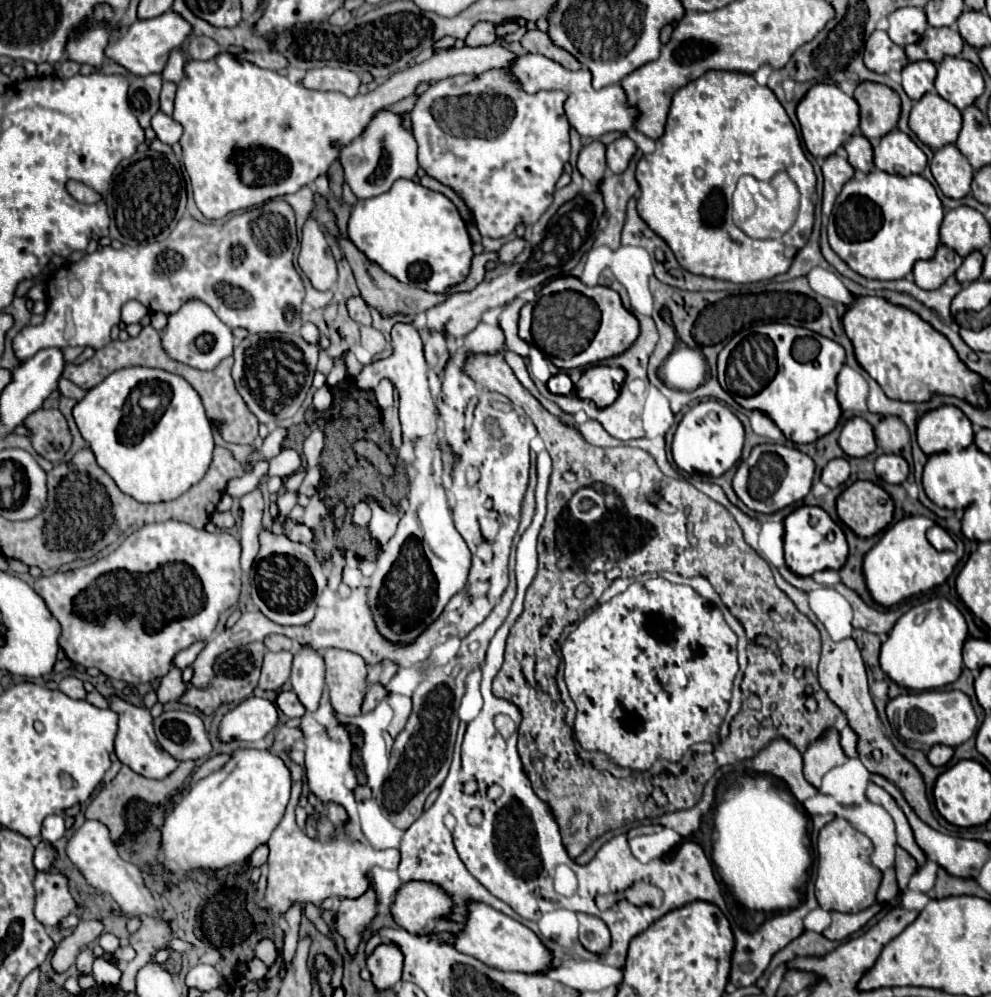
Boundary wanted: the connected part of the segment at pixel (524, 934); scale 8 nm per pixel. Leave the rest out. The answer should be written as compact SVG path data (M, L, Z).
M474 902L470 906L466 926L458 930L458 936L460 938L456 938L456 948L460 952L472 954L474 958L480 958L484 964L498 970L544 974L552 964L552 952L540 942L540 938L530 928L498 910L492 910L490 906L480 906L480 902Z

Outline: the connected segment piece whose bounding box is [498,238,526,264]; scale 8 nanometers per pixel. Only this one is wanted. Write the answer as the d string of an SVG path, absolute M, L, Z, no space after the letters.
M516 238L516 240L508 242L508 244L504 244L504 246L498 250L498 260L500 260L502 264L512 262L512 260L522 252L522 248L524 248L524 246L526 246L526 242L524 242L524 240L520 240L520 238Z

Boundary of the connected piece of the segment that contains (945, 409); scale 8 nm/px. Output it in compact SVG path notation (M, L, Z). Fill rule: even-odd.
M940 406L918 420L916 440L926 456L964 450L972 444L972 438L972 424L956 406Z

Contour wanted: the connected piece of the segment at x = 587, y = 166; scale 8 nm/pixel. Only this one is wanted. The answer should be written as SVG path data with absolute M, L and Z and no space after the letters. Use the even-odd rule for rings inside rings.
M598 140L584 146L578 156L578 170L580 174L590 180L594 186L598 186L606 172L606 146Z

